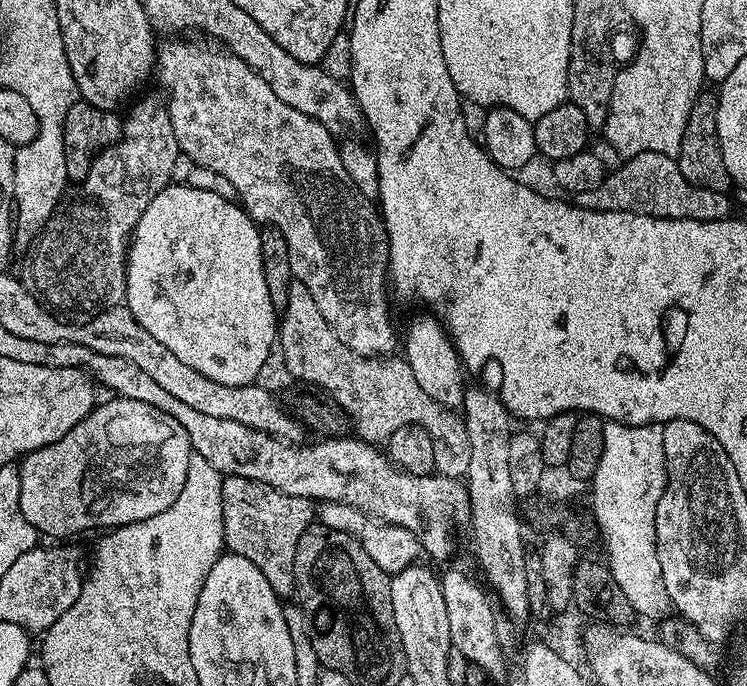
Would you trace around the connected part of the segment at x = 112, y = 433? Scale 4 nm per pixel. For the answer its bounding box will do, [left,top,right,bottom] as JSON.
[18,396,193,537]

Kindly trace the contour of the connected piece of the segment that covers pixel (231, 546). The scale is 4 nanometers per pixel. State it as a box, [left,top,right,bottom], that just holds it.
[222,476,314,597]

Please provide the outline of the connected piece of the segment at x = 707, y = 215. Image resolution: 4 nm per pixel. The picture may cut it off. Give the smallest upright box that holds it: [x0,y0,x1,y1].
[574,152,731,221]

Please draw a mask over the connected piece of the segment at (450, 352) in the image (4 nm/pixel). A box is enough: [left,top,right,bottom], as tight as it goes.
[402,315,465,410]

